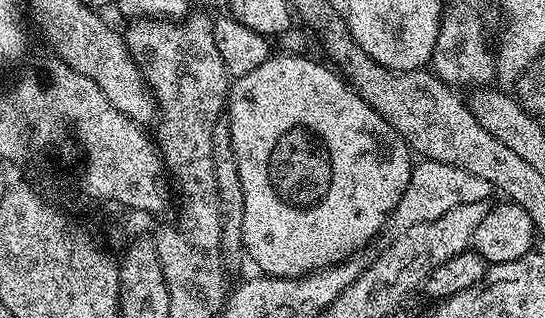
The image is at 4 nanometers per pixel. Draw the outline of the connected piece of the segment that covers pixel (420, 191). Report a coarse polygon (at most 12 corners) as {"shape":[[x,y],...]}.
{"shape":[[420,159],[388,219],[398,234],[462,203],[488,201],[491,183]]}

